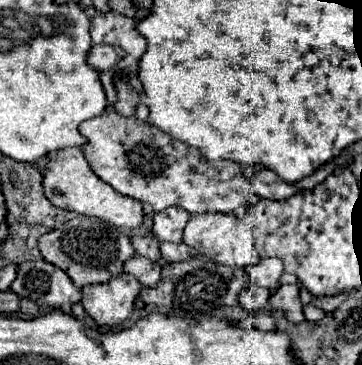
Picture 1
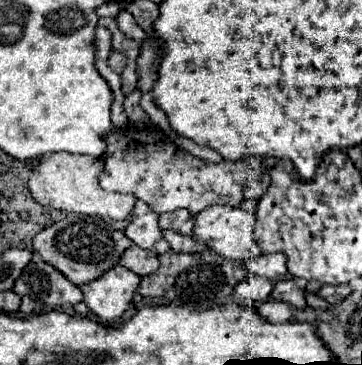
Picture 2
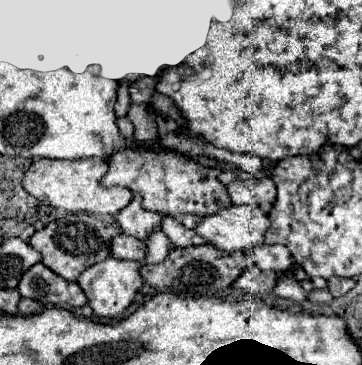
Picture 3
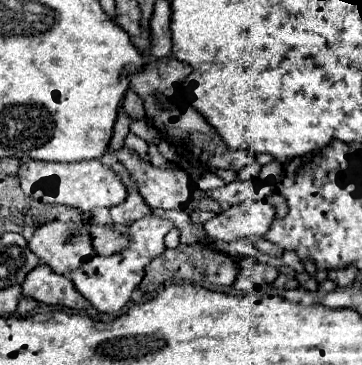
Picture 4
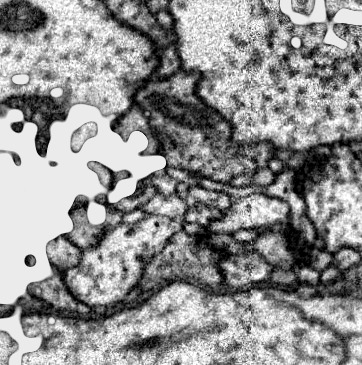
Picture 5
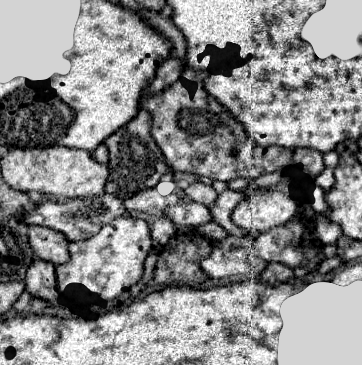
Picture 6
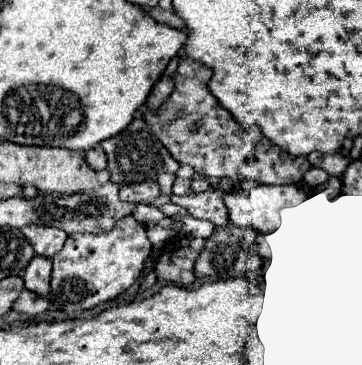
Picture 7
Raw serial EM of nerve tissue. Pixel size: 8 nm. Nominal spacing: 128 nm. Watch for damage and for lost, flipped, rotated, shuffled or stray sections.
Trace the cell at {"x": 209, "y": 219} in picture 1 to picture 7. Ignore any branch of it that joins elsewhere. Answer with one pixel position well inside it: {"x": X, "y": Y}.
{"x": 267, "y": 209}

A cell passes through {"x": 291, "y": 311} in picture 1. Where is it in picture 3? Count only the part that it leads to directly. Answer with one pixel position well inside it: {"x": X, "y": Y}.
{"x": 287, "y": 288}

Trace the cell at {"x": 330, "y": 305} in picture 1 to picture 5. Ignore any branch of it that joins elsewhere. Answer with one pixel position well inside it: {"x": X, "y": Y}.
{"x": 347, "y": 259}

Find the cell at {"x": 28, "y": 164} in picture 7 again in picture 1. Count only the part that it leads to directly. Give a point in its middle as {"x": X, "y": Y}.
{"x": 69, "y": 183}

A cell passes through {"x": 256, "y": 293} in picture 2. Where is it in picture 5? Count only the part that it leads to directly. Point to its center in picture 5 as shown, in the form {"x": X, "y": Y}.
{"x": 240, "y": 271}

